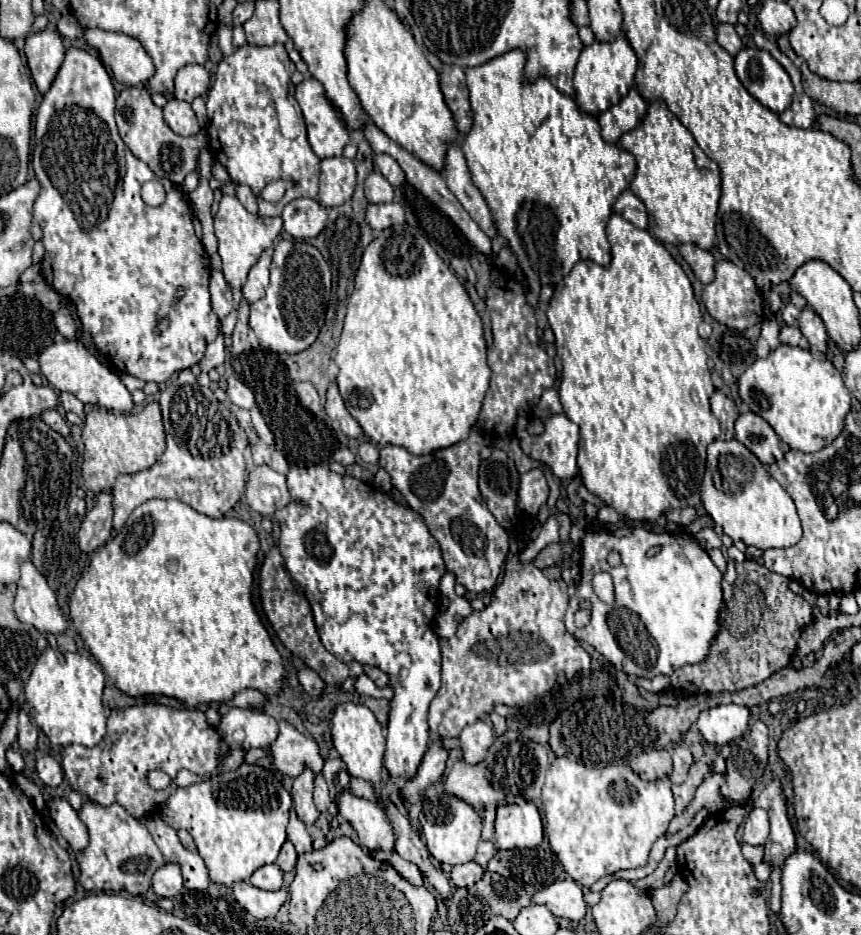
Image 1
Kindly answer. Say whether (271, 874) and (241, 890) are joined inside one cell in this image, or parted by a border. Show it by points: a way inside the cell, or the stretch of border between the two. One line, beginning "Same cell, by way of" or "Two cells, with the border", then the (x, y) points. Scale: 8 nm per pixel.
Two cells, with the border (250, 881), (254, 886), (256, 886), (256, 888), (261, 888), (262, 890), (276, 891), (282, 889)

